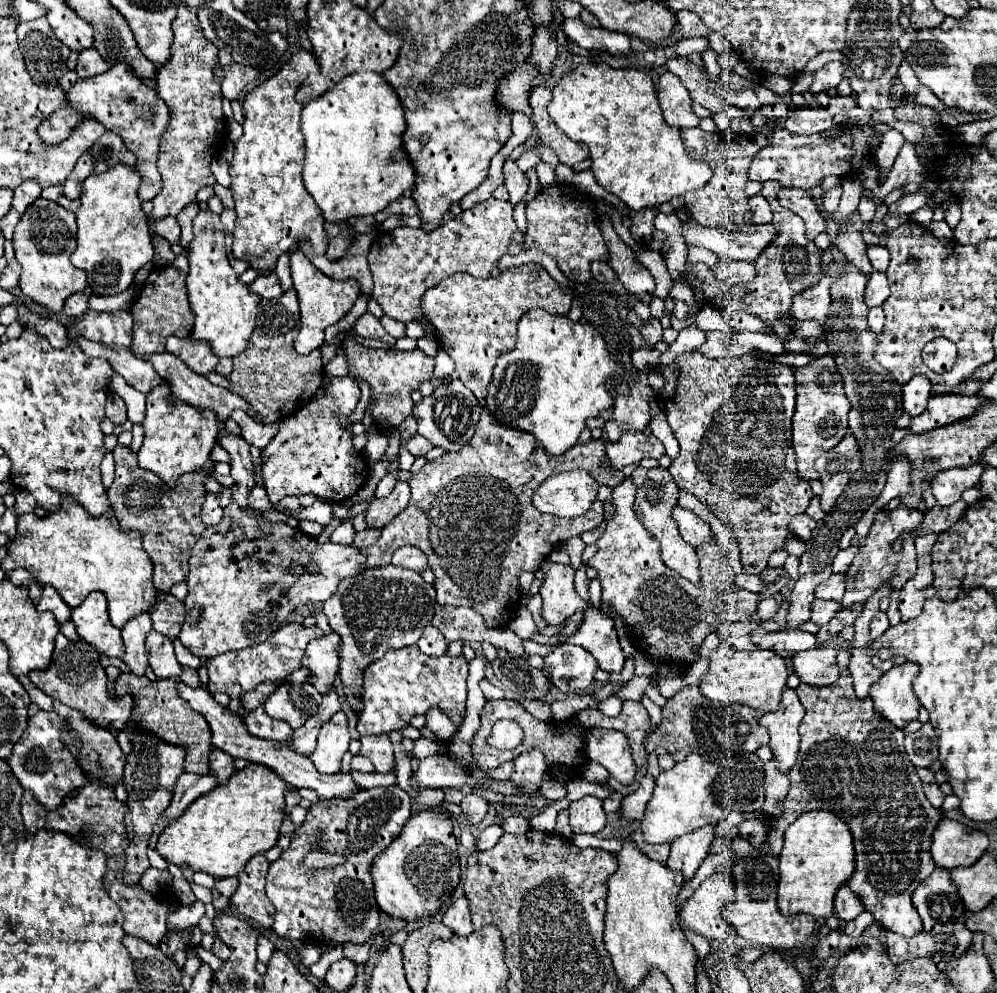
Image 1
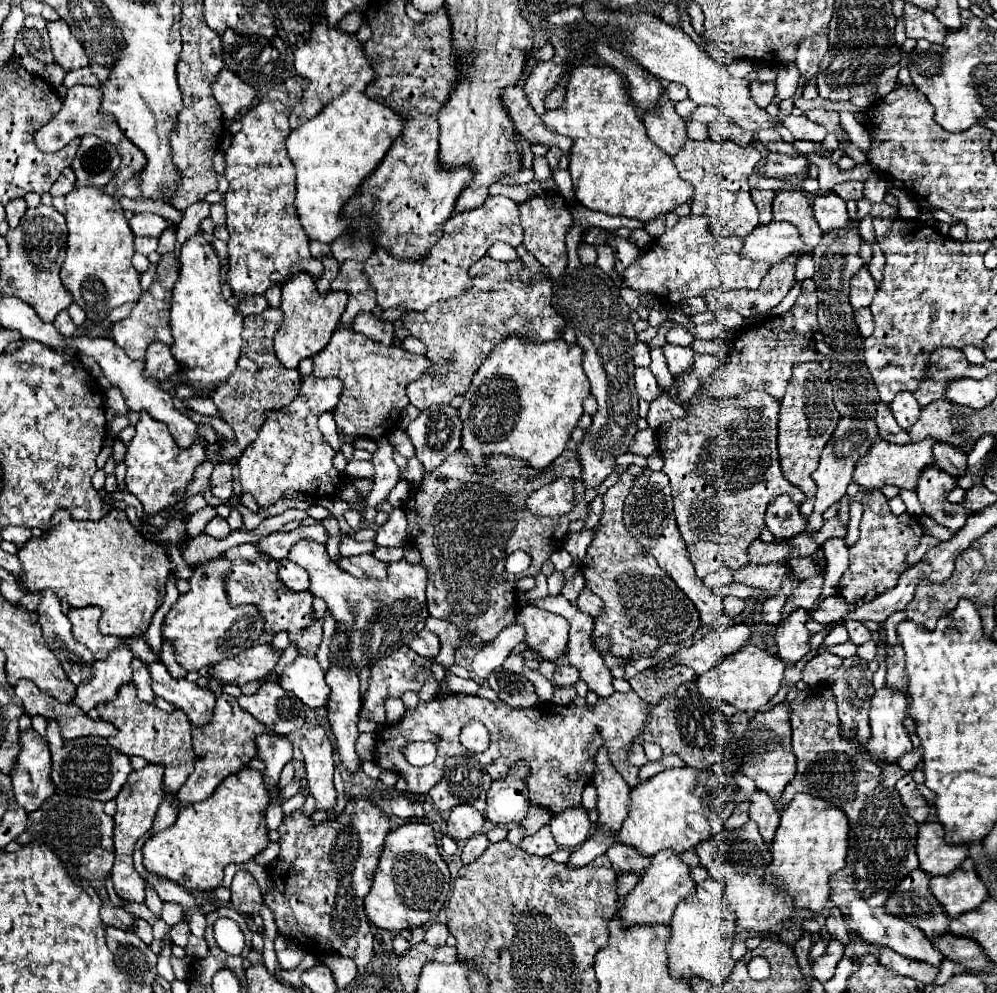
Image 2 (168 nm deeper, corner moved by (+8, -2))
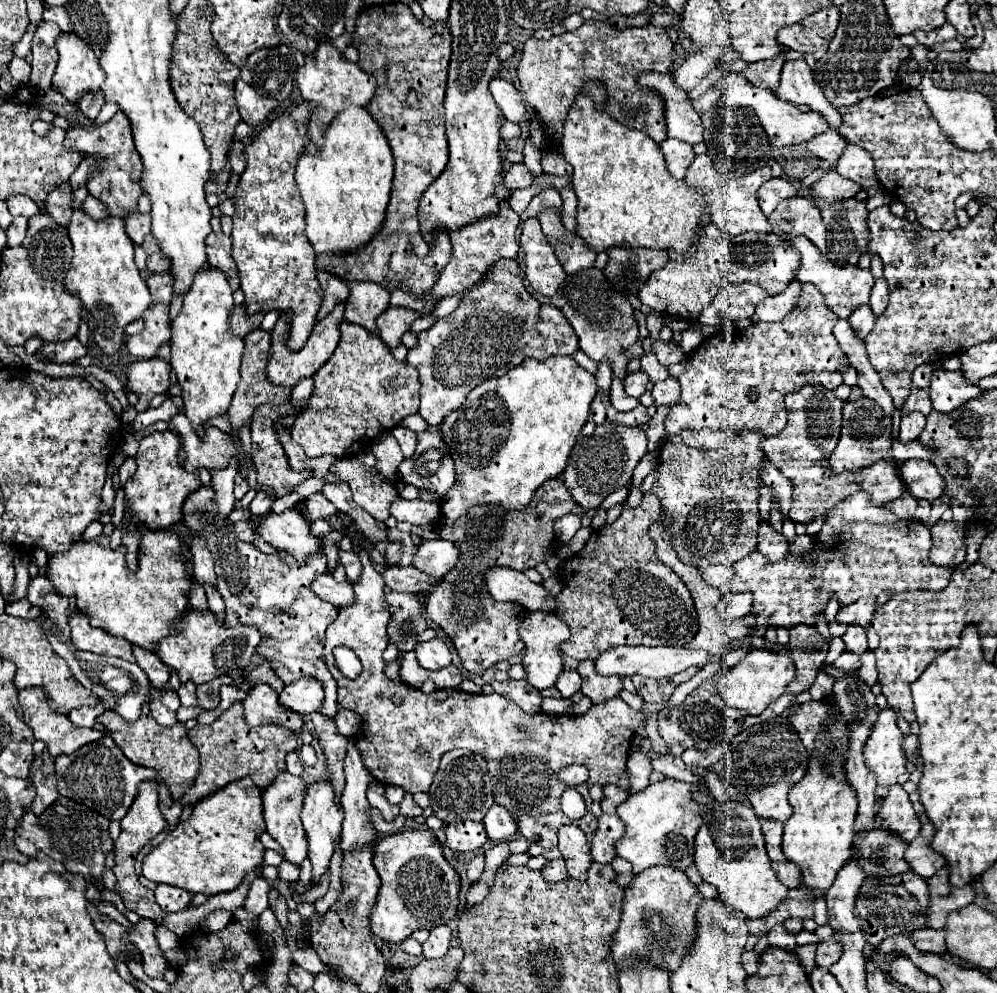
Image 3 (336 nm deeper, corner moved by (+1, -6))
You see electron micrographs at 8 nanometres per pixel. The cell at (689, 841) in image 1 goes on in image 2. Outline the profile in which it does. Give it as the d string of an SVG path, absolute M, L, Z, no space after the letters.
M667 852L653 856L651 866L643 872L641 882L627 896L623 912L619 912L623 924L669 924L679 902L695 892L695 882L689 874L689 866L681 860L679 852Z

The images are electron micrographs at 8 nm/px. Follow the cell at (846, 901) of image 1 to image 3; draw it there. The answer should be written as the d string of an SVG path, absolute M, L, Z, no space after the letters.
M834 936L816 946L816 966L820 968L830 968L840 956L842 956L842 948L834 940Z

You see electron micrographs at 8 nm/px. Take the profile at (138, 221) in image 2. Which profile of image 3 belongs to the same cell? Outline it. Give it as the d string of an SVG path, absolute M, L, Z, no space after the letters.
M134 212L124 218L126 224L126 234L134 244L142 244L144 236L150 232L150 214L140 214Z

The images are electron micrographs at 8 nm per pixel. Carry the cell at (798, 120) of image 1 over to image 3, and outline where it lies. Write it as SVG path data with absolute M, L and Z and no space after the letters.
M828 130L820 136L814 136L814 140L806 142L806 146L816 158L828 162L830 168L836 168L838 156L842 154L842 148L846 148L846 140L836 130Z

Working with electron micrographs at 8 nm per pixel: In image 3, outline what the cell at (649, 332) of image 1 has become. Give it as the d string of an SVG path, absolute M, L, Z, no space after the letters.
M638 370L638 372L626 376L626 380L624 380L624 392L626 392L626 396L640 398L646 392L646 384L648 384L648 376Z

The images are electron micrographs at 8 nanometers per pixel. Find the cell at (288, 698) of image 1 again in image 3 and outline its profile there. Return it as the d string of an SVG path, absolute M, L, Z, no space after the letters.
M256 684L246 698L244 704L244 716L246 724L260 726L260 724L282 724L284 728L290 728L298 732L302 728L302 716L298 716L292 710L286 710L278 702L278 694L268 684Z

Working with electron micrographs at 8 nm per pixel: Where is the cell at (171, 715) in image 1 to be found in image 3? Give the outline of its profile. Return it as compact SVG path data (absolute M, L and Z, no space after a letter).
M148 704L142 706L142 714L136 722L126 722L122 716L118 716L118 712L106 710L102 716L98 716L98 722L104 724L106 734L116 742L116 746L138 766L146 766L146 768L154 768L160 772L160 778L166 782L170 796L174 800L178 800L186 788L190 788L192 780L196 778L198 770L200 770L200 760L198 760L198 750L194 748L194 744L188 740L188 730L184 728L184 724L174 724L170 728L160 726L152 716L150 716L150 708Z

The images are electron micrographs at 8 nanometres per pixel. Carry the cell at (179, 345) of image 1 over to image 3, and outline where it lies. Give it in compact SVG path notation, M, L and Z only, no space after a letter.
M160 358L136 360L124 366L126 386L138 394L136 410L144 412L150 408L150 400L156 394L164 394L170 386L170 364Z

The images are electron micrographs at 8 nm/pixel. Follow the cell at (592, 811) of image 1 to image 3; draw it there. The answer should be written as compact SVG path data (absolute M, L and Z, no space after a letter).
M568 824L562 826L558 832L558 850L562 854L562 858L566 860L566 870L568 870L568 878L572 880L584 880L586 872L592 864L592 856L590 856L590 844L586 834L576 826L576 824Z

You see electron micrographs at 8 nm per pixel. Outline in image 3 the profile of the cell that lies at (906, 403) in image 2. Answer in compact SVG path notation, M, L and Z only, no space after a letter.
M912 412L902 416L902 424L900 424L900 440L902 442L912 442L920 436L920 432L924 430L926 424L926 416L920 412Z

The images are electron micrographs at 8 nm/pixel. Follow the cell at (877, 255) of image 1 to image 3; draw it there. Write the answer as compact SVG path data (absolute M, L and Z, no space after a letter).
M884 278L876 280L868 304L870 304L874 316L880 316L880 314L886 310L886 304L888 304L888 284L886 284Z

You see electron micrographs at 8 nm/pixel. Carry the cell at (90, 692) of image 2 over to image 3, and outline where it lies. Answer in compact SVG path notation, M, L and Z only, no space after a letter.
M96 704L96 706L82 706L82 708L78 708L78 710L72 710L72 712L68 714L68 718L70 718L70 722L72 722L74 726L92 728L94 722L96 722L94 718L98 718L104 710L106 710L106 708L104 708L102 704Z

